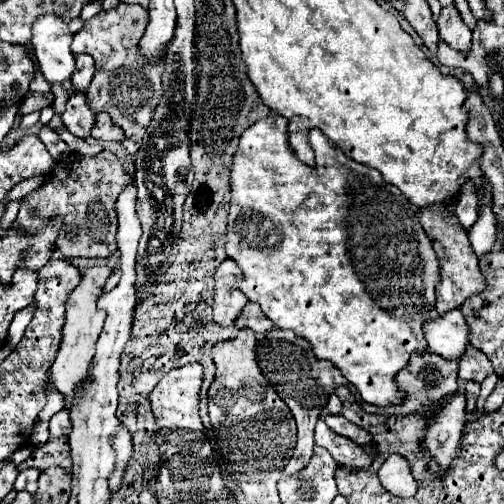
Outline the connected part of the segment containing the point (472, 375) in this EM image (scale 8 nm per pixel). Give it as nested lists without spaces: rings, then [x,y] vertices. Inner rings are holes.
[[[468,345],[464,357],[460,357],[458,365],[460,365],[460,373],[458,375],[464,381],[478,381],[478,383],[482,383],[488,375],[494,373],[488,357],[484,353],[480,353],[472,345]]]

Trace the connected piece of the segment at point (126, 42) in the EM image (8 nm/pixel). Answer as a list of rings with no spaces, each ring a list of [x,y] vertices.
[[[118,3],[114,9],[100,11],[96,17],[88,19],[72,41],[72,53],[92,55],[96,71],[104,73],[104,77],[94,77],[86,91],[92,111],[106,111],[116,125],[124,129],[126,137],[136,143],[142,143],[144,131],[162,97],[160,77],[164,71],[164,61],[160,61],[160,65],[144,65],[138,53],[138,41],[146,23],[148,11],[144,7]]]

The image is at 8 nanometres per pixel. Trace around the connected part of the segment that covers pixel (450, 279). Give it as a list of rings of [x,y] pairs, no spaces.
[[[446,203],[430,205],[424,209],[418,209],[416,213],[420,217],[420,225],[424,227],[426,235],[432,241],[432,247],[434,247],[434,251],[438,255],[438,263],[440,263],[440,269],[438,269],[440,279],[436,283],[436,305],[434,307],[438,313],[444,313],[448,309],[456,309],[468,297],[480,293],[486,285],[484,277],[480,273],[480,267],[478,267],[478,257],[474,255],[474,251],[470,247],[466,229],[458,223],[458,217],[454,215],[454,211]]]

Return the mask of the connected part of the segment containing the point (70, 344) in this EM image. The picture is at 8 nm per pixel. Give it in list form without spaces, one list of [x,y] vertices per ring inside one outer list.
[[[88,267],[82,271],[80,285],[70,293],[66,301],[66,323],[62,329],[62,343],[58,349],[58,355],[52,363],[52,387],[56,387],[60,393],[66,395],[66,405],[72,407],[74,401],[74,389],[86,379],[88,365],[94,357],[94,343],[102,331],[106,313],[96,309],[96,299],[102,293],[106,277],[112,273],[112,267]]]

